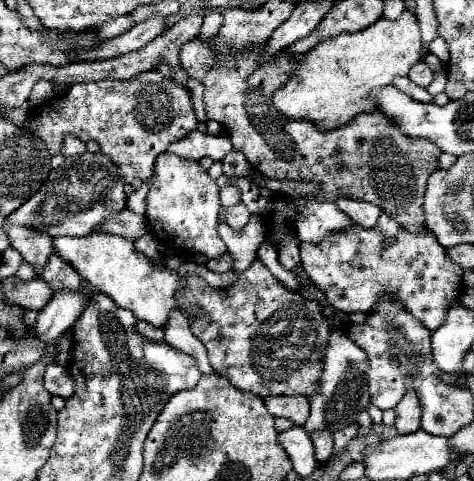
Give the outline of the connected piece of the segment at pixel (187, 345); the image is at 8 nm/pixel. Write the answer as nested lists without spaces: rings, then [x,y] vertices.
[[[178,309],[170,311],[164,331],[166,331],[164,341],[168,345],[192,355],[196,359],[196,363],[198,363],[200,373],[212,373],[212,367],[210,367],[208,357],[206,357],[206,347],[198,341],[196,335],[192,335],[188,319],[184,319],[184,315]]]

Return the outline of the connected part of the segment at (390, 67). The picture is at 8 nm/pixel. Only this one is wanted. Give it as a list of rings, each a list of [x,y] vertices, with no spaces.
[[[404,9],[404,13],[390,21],[390,19],[378,19],[370,27],[358,33],[342,33],[334,39],[318,43],[312,51],[300,55],[300,67],[290,77],[290,81],[274,95],[274,105],[292,119],[310,119],[320,129],[336,129],[344,123],[348,123],[354,115],[372,111],[376,107],[376,101],[370,97],[374,89],[388,87],[394,77],[408,75],[410,67],[422,59],[422,39],[420,39],[420,25],[416,13]]]

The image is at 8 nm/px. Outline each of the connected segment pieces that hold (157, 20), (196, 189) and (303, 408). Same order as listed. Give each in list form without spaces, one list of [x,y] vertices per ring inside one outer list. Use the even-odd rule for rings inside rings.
[[[154,15],[138,25],[134,25],[130,31],[126,31],[120,37],[114,37],[110,41],[104,41],[100,47],[92,49],[92,51],[82,51],[78,55],[78,61],[98,61],[98,59],[112,59],[116,55],[124,55],[124,53],[132,53],[142,49],[148,41],[152,41],[154,37],[162,35],[168,29],[168,19]]]
[[[168,153],[158,155],[154,179],[146,195],[146,221],[152,235],[168,249],[174,249],[184,255],[200,253],[208,261],[224,255],[226,245],[218,235],[220,201],[222,205],[236,205],[240,201],[240,189],[236,185],[226,185],[220,191],[216,181],[200,167],[198,161],[180,159]]]
[[[270,395],[264,399],[264,405],[274,417],[292,419],[296,425],[304,425],[310,411],[310,403],[304,395]]]

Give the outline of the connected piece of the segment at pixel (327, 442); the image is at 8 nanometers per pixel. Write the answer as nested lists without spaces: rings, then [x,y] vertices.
[[[330,431],[312,433],[312,441],[314,441],[314,449],[316,449],[316,459],[318,459],[320,463],[326,463],[326,461],[332,457],[332,451],[334,451],[332,433],[330,433]]]

